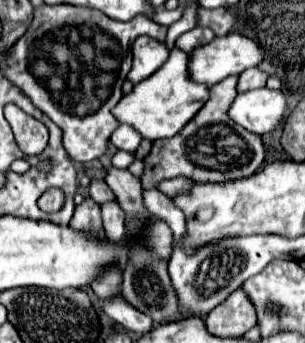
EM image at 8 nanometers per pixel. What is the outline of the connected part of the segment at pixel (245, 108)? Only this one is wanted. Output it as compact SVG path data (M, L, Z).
M258 88L246 94L238 94L232 108L228 110L230 118L254 134L270 134L286 116L288 104L282 90Z

